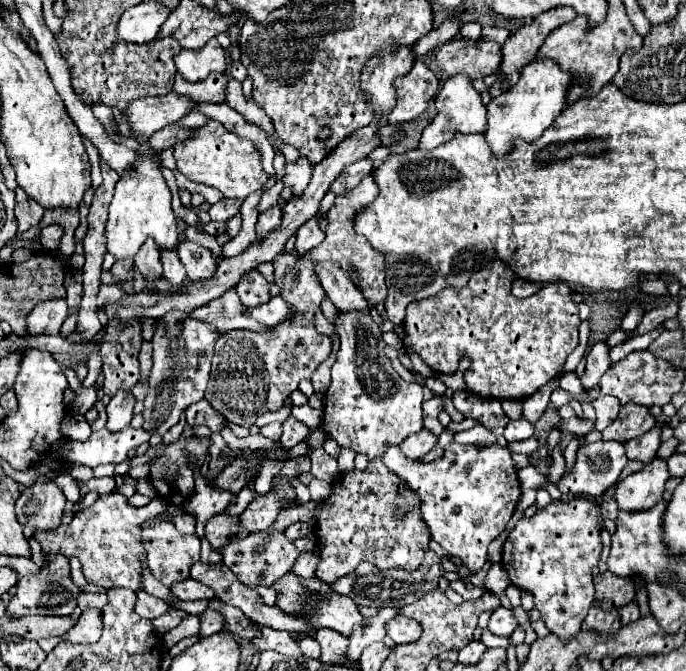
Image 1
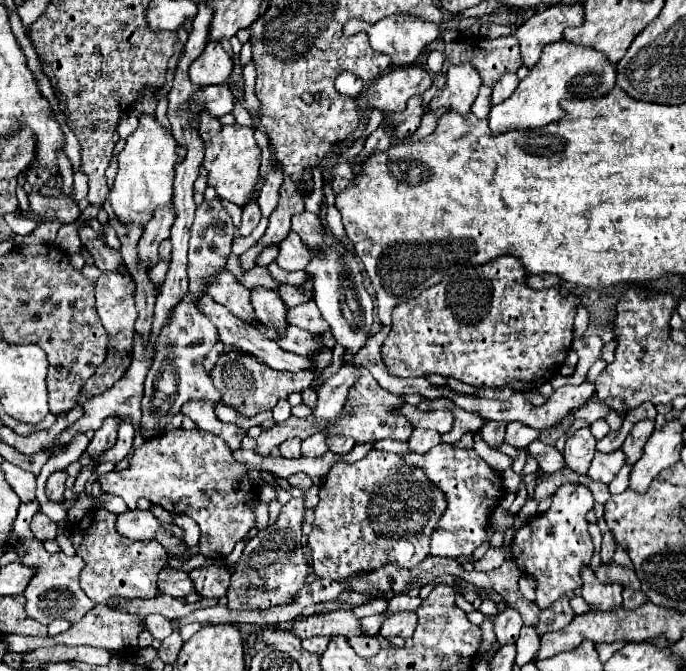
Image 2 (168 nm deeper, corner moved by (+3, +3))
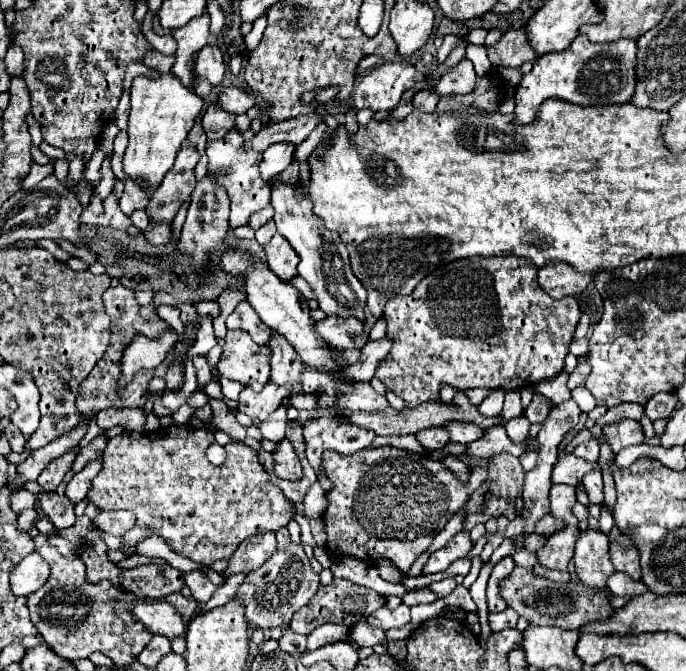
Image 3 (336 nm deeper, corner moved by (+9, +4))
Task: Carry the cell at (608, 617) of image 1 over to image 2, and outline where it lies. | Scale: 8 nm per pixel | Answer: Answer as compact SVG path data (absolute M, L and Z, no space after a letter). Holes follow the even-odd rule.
M585 567L581 577L583 577L581 597L587 601L591 611L613 611L623 605L623 599L621 599L623 587L619 583L613 583L613 585L599 583L591 567Z

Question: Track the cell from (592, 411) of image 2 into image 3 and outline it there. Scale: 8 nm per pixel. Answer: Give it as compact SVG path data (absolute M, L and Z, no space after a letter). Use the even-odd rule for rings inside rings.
M619 404L615 408L611 408L603 418L597 420L599 426L603 426L603 422L617 422L623 418L633 418L633 420L641 420L645 416L645 408L637 406L637 404Z

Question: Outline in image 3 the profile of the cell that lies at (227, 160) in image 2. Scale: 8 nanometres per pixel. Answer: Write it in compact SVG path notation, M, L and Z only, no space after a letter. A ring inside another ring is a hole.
M231 130L227 136L223 136L223 138L215 140L215 142L207 142L207 158L209 158L209 174L217 176L219 184L223 184L227 188L227 192L229 192L229 200L231 200L229 224L231 224L231 228L245 226L249 222L251 214L263 210L269 204L271 188L259 176L261 154L253 152L253 150L243 150L241 134L237 130Z

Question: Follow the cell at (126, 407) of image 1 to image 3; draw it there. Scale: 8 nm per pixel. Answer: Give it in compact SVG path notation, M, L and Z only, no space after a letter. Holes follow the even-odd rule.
M101 458L89 462L85 466L85 470L81 470L79 474L73 476L73 480L67 484L67 492L65 492L65 496L71 500L71 504L77 504L87 496L91 480L99 474L99 470L101 470Z

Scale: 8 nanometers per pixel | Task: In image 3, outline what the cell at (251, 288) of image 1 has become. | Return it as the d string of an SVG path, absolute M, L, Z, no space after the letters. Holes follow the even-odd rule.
M273 332L273 340L269 342L269 348L273 352L271 356L271 376L269 380L277 386L285 386L285 390L289 390L287 400L291 396L303 394L301 390L301 370L305 370L301 358L297 358L297 352L293 350L293 346L289 346L289 342L285 338L281 338L281 334Z

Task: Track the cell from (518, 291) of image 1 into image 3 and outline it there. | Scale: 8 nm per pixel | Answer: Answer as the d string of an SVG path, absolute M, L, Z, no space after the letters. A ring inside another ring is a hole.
M547 262L539 268L539 286L553 298L573 296L587 288L593 274L579 274L567 262Z

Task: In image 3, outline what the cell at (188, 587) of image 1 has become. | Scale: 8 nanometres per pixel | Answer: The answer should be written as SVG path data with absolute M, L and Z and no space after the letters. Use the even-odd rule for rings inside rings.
M145 564L121 574L121 586L133 592L137 598L163 598L179 592L183 582L183 572L171 568L169 564Z

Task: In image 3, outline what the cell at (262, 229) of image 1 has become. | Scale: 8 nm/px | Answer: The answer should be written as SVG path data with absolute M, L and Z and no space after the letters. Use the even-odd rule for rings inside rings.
M279 142L279 144L273 144L269 146L265 152L263 152L263 162L259 166L259 172L261 172L261 178L265 182L271 180L271 176L275 174L281 174L291 162L293 162L293 156L295 156L295 144L289 144L289 142Z

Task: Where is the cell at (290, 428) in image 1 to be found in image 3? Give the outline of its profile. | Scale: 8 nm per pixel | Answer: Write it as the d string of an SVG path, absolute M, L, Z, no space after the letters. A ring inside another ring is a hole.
M289 440L279 442L279 446L275 450L275 474L285 480L301 480L303 478L301 462Z

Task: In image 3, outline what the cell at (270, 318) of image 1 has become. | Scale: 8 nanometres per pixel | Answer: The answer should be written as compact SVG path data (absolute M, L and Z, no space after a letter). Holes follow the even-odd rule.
M327 316L325 320L315 324L317 332L335 348L363 348L369 342L369 332L365 332L365 324L357 322L357 318L337 318Z

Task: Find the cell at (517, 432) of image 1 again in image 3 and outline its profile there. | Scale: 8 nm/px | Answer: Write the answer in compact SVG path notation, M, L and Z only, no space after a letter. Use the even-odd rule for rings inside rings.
M521 414L517 418L511 418L507 424L505 424L505 430L511 438L511 442L523 442L527 436L529 436L529 420Z

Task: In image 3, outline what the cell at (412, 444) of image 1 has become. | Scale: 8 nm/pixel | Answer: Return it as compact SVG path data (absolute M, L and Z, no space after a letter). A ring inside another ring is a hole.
M427 428L417 434L417 440L429 450L441 450L449 442L449 432L445 428Z

